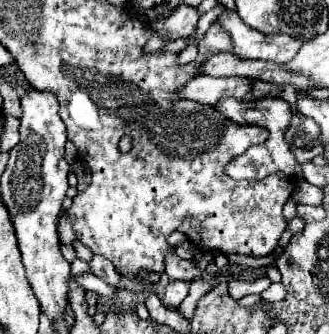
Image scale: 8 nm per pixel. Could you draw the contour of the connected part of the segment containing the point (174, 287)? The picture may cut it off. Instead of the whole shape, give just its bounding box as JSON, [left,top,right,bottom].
[163,280,189,308]

